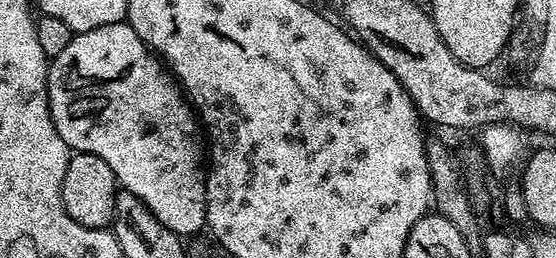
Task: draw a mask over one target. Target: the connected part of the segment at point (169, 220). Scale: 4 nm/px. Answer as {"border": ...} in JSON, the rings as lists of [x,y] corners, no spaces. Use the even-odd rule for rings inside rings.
{"border":[[[123,21],[104,25],[100,29],[77,32],[71,38],[68,49],[64,49],[64,53],[55,55],[49,60],[46,72],[46,92],[48,93],[48,109],[52,117],[52,125],[56,129],[56,133],[60,133],[60,137],[66,142],[66,146],[70,148],[71,152],[83,151],[102,157],[117,177],[119,188],[140,197],[140,201],[144,201],[144,205],[148,205],[148,209],[152,209],[152,213],[156,213],[158,220],[163,225],[168,225],[168,229],[172,229],[172,233],[189,237],[206,227],[207,168],[204,166],[204,143],[200,138],[199,120],[173,74],[163,66],[158,56],[151,52],[150,48],[146,46],[146,42],[130,28],[129,23]]]}

